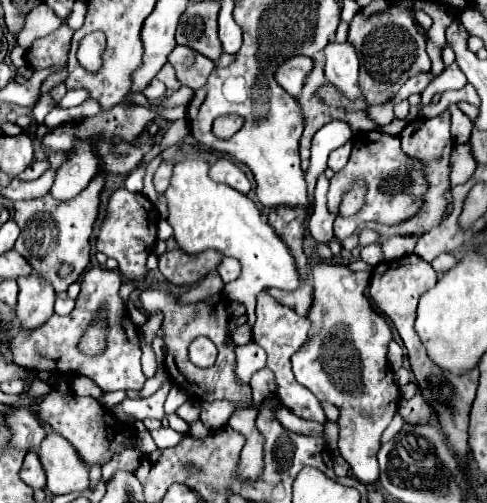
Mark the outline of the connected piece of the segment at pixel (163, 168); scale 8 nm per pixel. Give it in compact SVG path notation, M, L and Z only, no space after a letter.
M161 162L161 166L159 166L157 172L155 172L155 178L153 178L155 190L157 190L157 192L165 192L165 190L169 188L171 176L173 176L173 164L171 164L171 162Z

